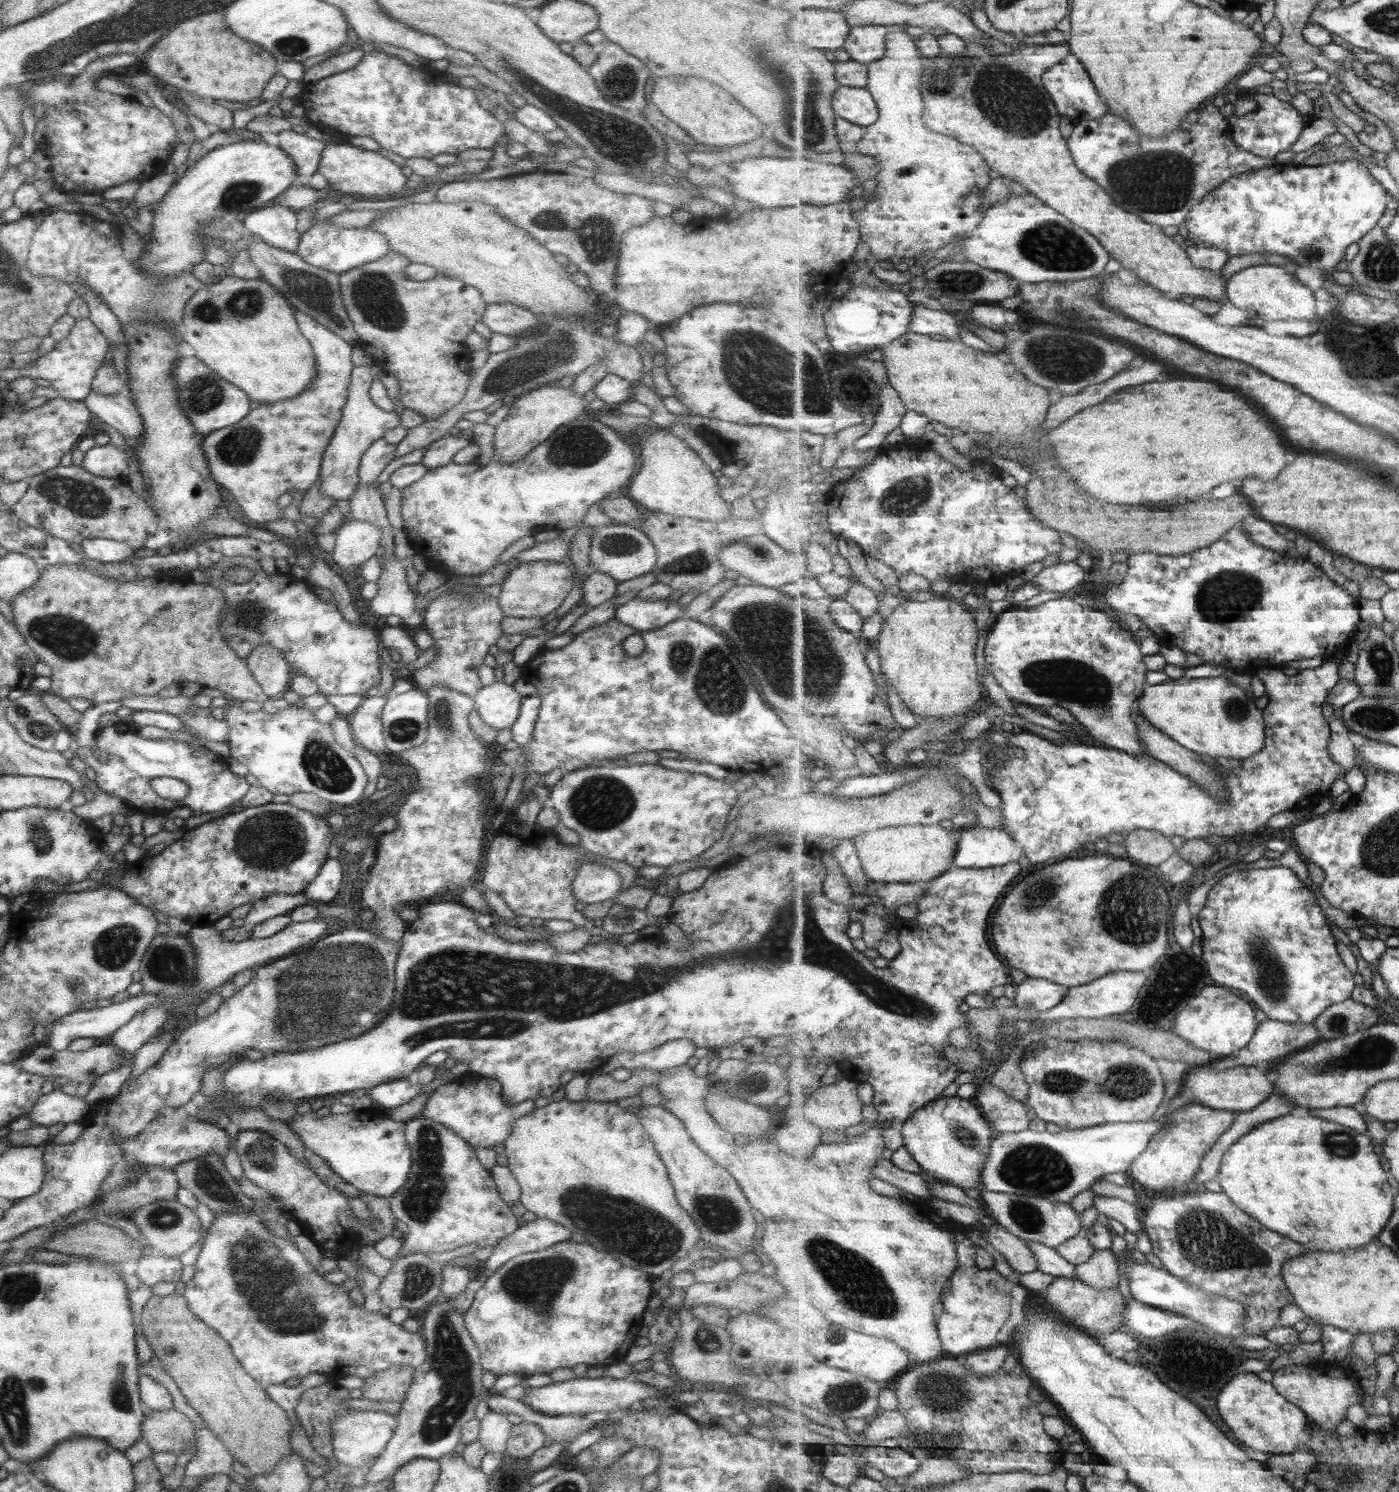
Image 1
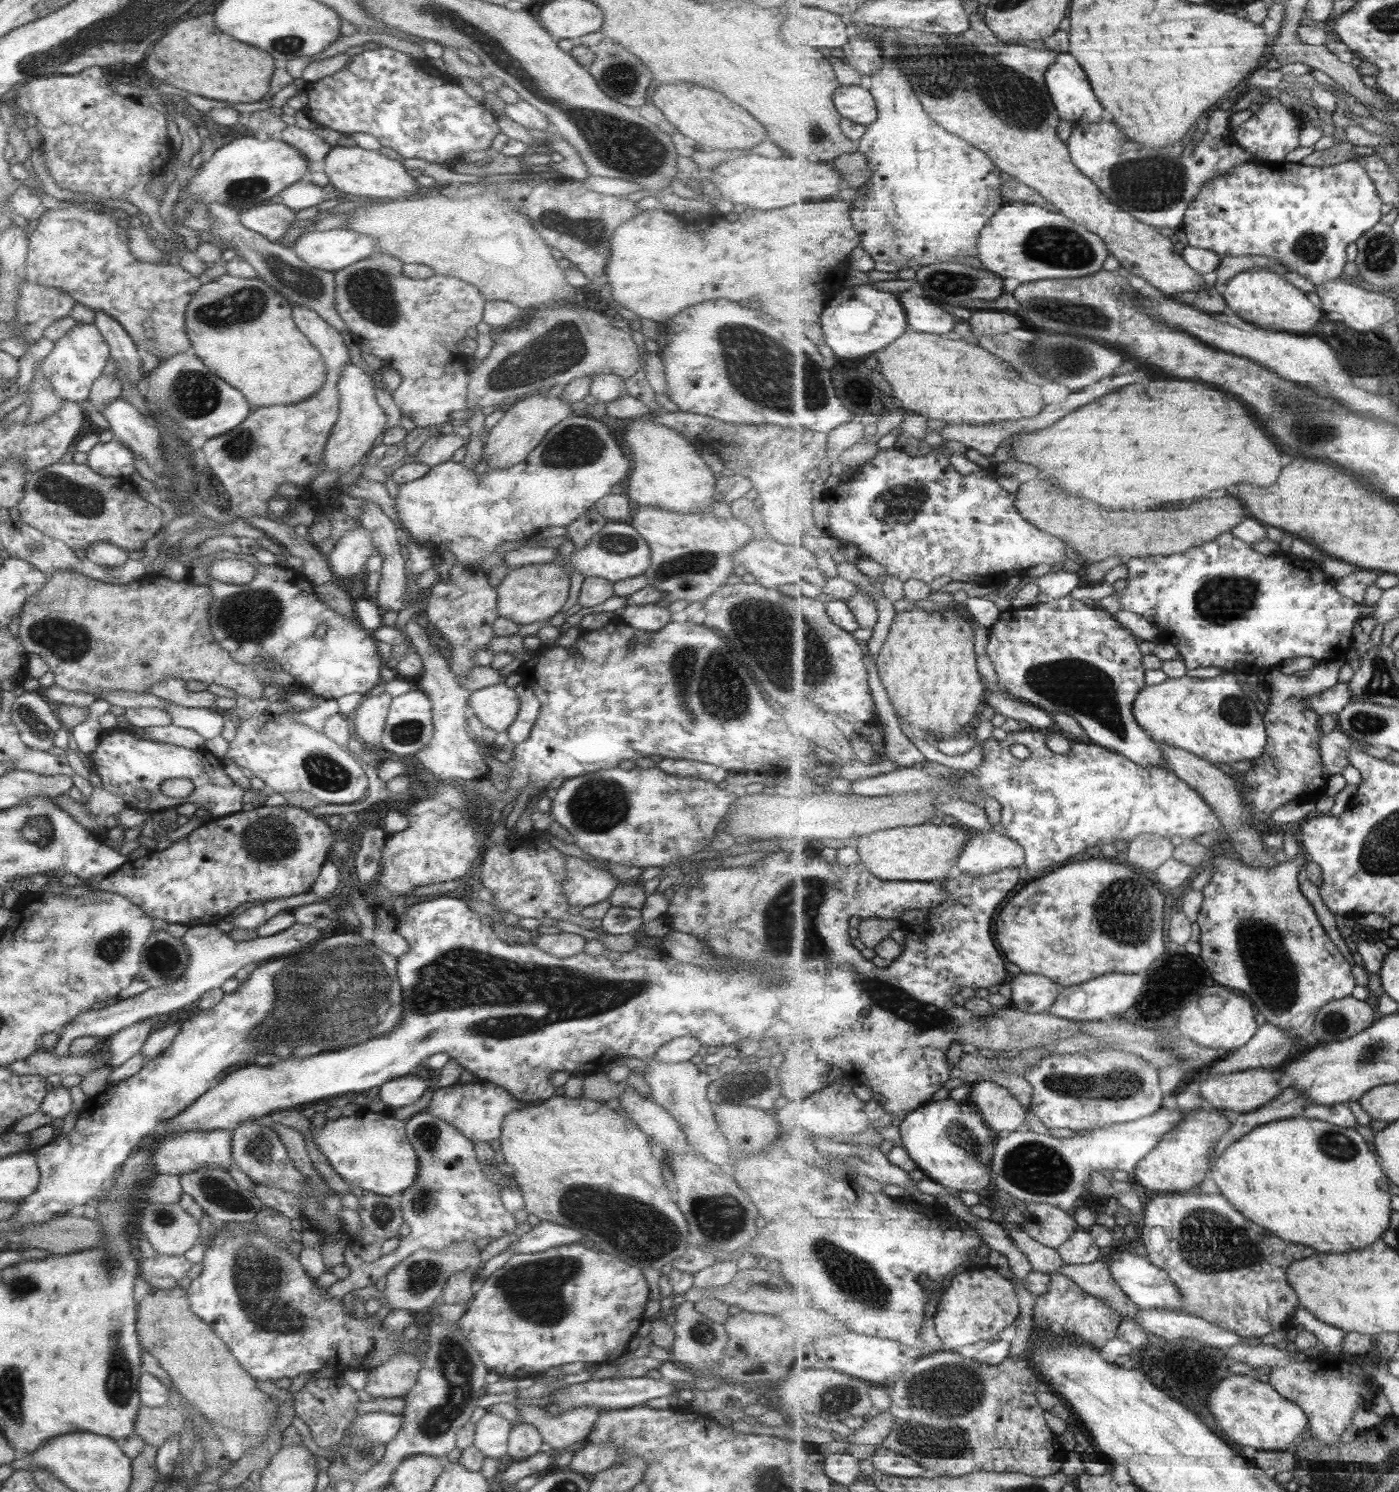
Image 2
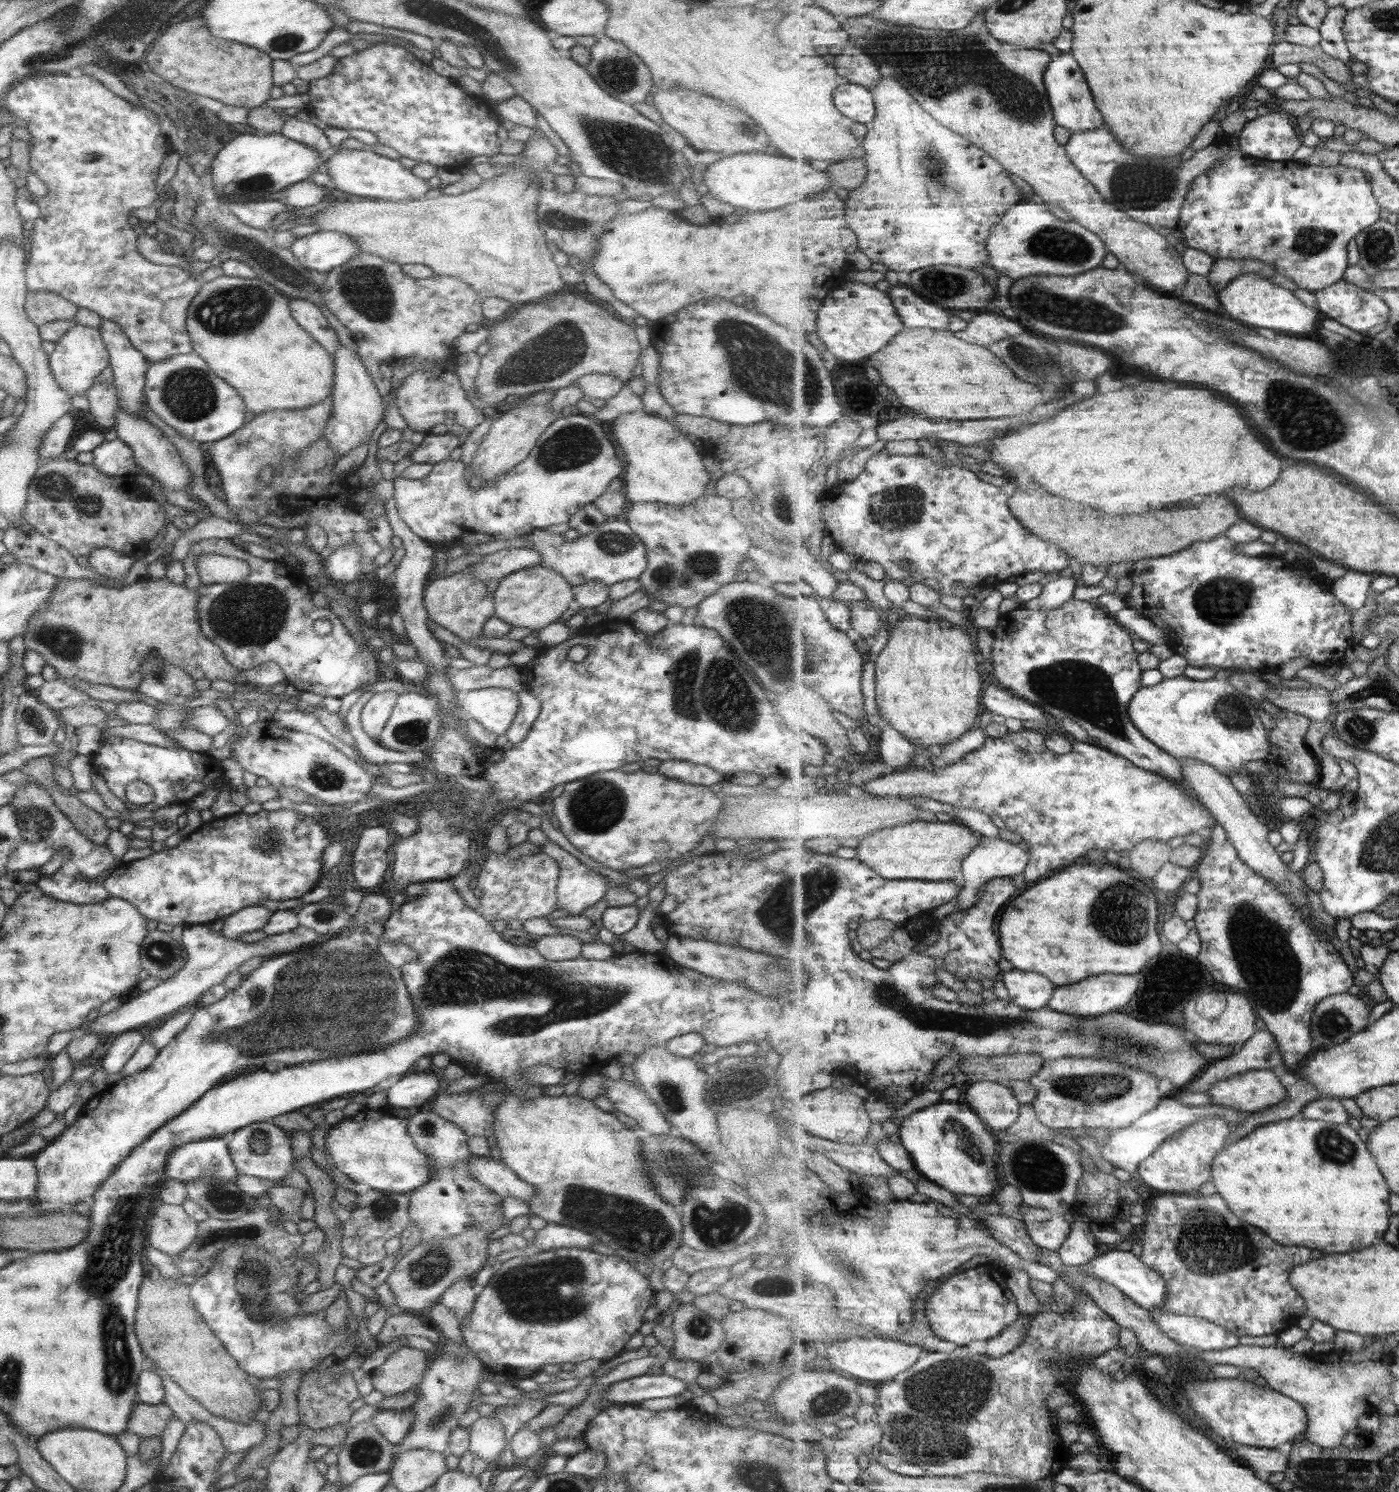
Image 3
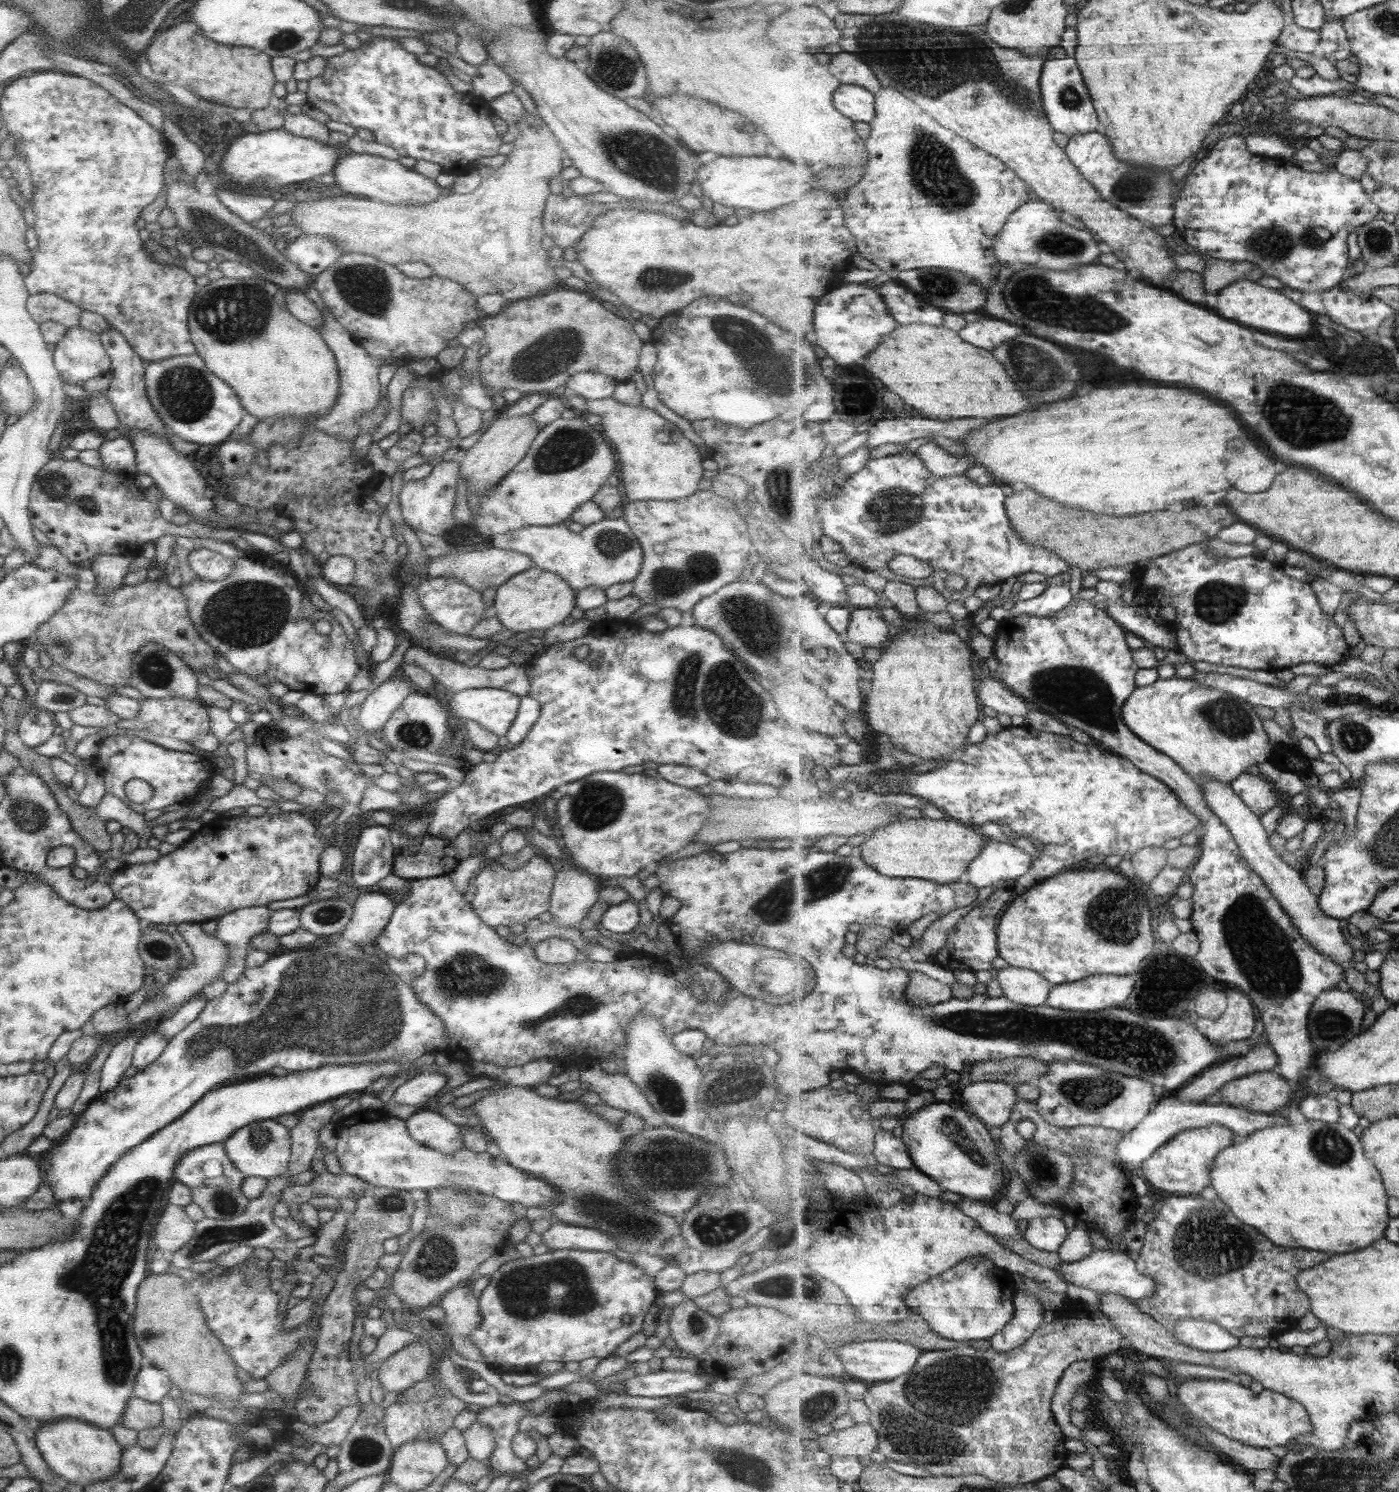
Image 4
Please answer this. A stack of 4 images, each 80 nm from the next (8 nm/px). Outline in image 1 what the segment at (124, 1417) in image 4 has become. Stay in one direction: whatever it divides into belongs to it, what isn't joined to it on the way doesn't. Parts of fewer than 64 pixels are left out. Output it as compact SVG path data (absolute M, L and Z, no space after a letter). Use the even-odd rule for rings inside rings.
M175 1409L149 1411L143 1413L140 1424L140 1440L147 1444L153 1453L167 1452L179 1456L187 1447L195 1450L195 1433L191 1421Z

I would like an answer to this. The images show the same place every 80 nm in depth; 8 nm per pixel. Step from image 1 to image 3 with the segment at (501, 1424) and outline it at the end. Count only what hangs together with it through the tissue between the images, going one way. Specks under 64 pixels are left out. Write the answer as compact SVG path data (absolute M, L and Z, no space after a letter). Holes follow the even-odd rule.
M494 1416L477 1417L467 1428L468 1450L486 1463L495 1462L505 1448L505 1437Z

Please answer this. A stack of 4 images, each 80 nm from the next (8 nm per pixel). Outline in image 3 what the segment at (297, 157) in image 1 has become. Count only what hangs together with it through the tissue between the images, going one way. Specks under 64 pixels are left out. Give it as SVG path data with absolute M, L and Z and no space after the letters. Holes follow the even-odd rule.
M294 116L287 117L283 121L279 134L287 137L287 140L303 144L303 146L307 146L313 152L321 155L327 155L332 151L323 129L311 124L311 122L301 121Z

